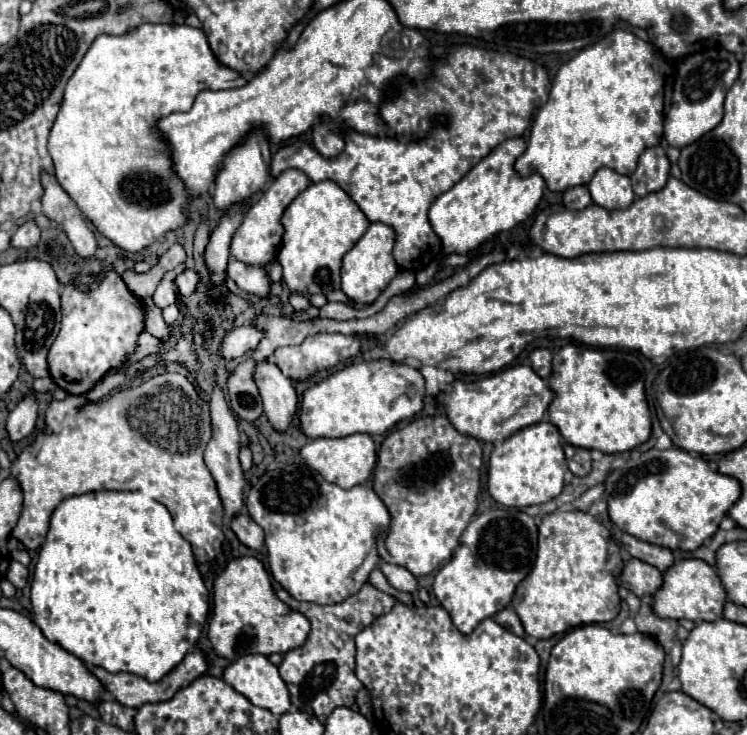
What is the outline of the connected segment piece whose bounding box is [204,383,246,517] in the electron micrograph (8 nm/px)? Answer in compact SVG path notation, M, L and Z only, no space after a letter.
M214 383L212 387L212 397L210 397L210 415L212 415L212 439L204 451L204 461L218 485L218 491L220 491L220 497L222 497L222 503L224 503L224 513L228 517L234 517L236 513L240 513L242 505L244 505L244 497L242 497L242 491L244 491L244 473L242 473L242 467L238 463L238 451L240 451L240 437L238 437L238 423L236 423L236 417L232 413L232 409L228 407L226 403L226 395L224 395L224 389Z

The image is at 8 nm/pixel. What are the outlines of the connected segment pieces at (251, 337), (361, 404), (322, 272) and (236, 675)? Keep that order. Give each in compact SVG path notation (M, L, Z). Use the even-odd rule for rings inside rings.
M256 325L236 327L222 343L222 357L226 357L226 359L240 357L242 353L246 353L250 349L256 349L262 337L264 337L264 331L258 329Z
M386 357L350 363L302 393L298 427L306 437L346 437L352 433L384 435L398 421L412 419L422 409L422 399L424 377L418 369Z
M334 181L312 183L284 211L280 219L284 227L282 245L276 261L282 265L282 277L292 293L316 295L340 289L342 257L364 235L370 221L350 195Z
M244 655L232 661L224 669L222 679L256 707L268 709L274 715L284 715L290 709L286 683L266 655Z

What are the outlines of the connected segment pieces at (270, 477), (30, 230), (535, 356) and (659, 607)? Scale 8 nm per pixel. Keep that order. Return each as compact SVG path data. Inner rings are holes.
M288 465L284 469L266 471L252 485L246 497L246 509L250 517L264 529L272 577L298 601L312 601L320 605L342 603L346 597L360 591L360 587L368 581L370 571L380 561L376 537L390 525L390 513L372 487L354 485L350 489L342 489L324 481L306 465Z
M26 221L24 225L20 225L12 237L12 247L16 249L30 249L40 241L40 227L36 225L36 221Z
M534 349L530 353L530 365L536 371L536 375L542 379L550 375L550 361L552 361L552 355L548 349Z
M680 559L664 571L664 583L652 595L658 617L666 619L690 619L694 623L700 621L716 621L722 617L722 607L726 601L726 591L720 585L716 571L702 559Z

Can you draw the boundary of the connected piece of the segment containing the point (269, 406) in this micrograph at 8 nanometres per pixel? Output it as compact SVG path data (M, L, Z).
M264 359L256 363L256 387L260 391L268 421L274 429L284 431L298 407L298 395L290 377L284 377L278 365Z

